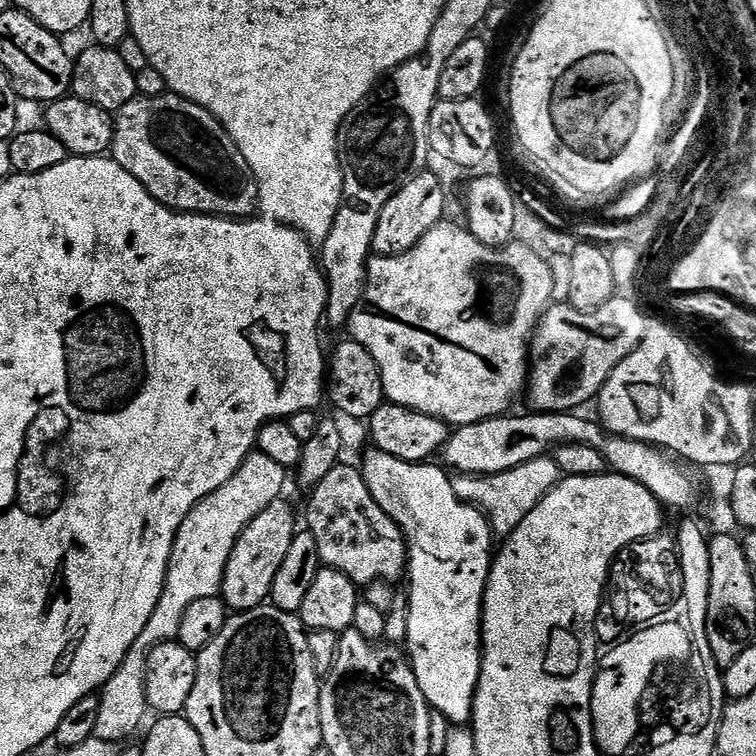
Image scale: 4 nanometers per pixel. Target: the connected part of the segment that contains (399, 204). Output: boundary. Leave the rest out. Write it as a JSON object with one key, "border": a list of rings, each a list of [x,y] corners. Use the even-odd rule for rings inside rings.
{"border":[[[425,170],[415,176],[386,206],[380,208],[378,222],[372,239],[372,250],[377,256],[397,256],[410,246],[418,246],[420,239],[434,226],[445,219],[444,212],[444,184],[432,173],[432,170]]]}

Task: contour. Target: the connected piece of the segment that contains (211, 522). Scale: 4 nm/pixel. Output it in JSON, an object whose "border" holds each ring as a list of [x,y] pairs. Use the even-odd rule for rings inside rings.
{"border":[[[253,451],[244,459],[242,466],[226,482],[226,486],[218,486],[214,494],[202,498],[190,514],[186,514],[186,522],[178,530],[174,538],[174,546],[170,554],[170,562],[166,570],[166,582],[162,590],[162,598],[158,598],[158,606],[154,606],[154,614],[150,614],[150,622],[146,622],[142,634],[134,638],[134,646],[122,658],[122,666],[114,670],[114,674],[100,689],[98,695],[98,722],[94,725],[94,737],[106,742],[128,742],[132,735],[143,729],[144,715],[149,715],[146,698],[146,658],[154,646],[164,640],[175,640],[178,637],[178,626],[182,626],[182,618],[193,602],[201,598],[220,595],[222,578],[226,574],[226,562],[230,562],[230,550],[234,550],[234,542],[270,506],[270,502],[281,499],[284,493],[284,476],[286,470],[278,466],[266,454]]]}

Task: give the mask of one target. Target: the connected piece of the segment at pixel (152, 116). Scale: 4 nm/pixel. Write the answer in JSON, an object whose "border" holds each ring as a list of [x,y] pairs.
{"border":[[[175,94],[140,96],[114,114],[111,159],[134,174],[159,204],[175,212],[243,220],[257,215],[260,195],[254,174],[230,134],[202,106]]]}

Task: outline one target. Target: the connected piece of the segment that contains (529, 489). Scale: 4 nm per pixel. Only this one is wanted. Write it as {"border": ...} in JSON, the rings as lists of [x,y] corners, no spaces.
{"border":[[[551,455],[539,456],[530,462],[522,462],[522,466],[514,466],[514,470],[499,472],[493,476],[469,476],[456,474],[452,476],[454,494],[462,498],[467,504],[474,504],[488,518],[488,525],[492,527],[497,537],[506,538],[554,490],[562,479],[559,464]]]}

